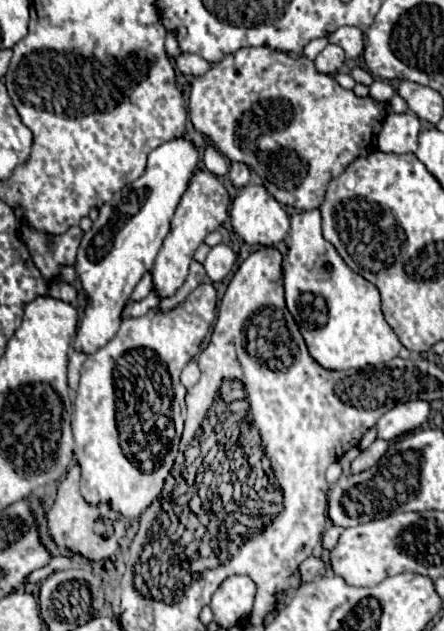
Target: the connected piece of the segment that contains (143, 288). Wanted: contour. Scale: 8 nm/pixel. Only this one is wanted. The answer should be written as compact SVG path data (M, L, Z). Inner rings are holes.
M147 272L141 280L139 280L139 284L137 284L137 288L133 290L133 294L131 294L131 300L143 300L149 292L151 292L151 288L153 288L153 282L151 282L151 274Z

